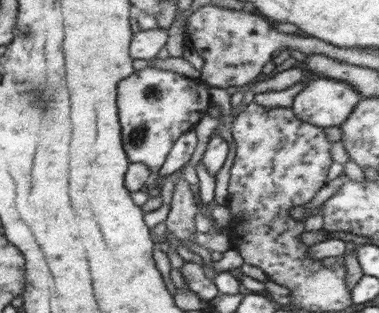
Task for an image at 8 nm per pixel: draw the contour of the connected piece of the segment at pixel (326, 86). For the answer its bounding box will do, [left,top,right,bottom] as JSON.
[289,78,361,127]

